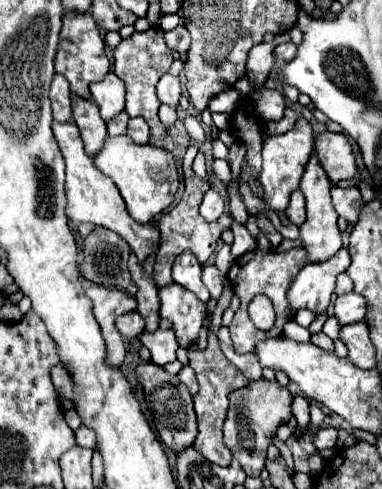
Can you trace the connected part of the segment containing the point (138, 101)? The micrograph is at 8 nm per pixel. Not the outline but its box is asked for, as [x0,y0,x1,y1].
[113,25,173,139]

